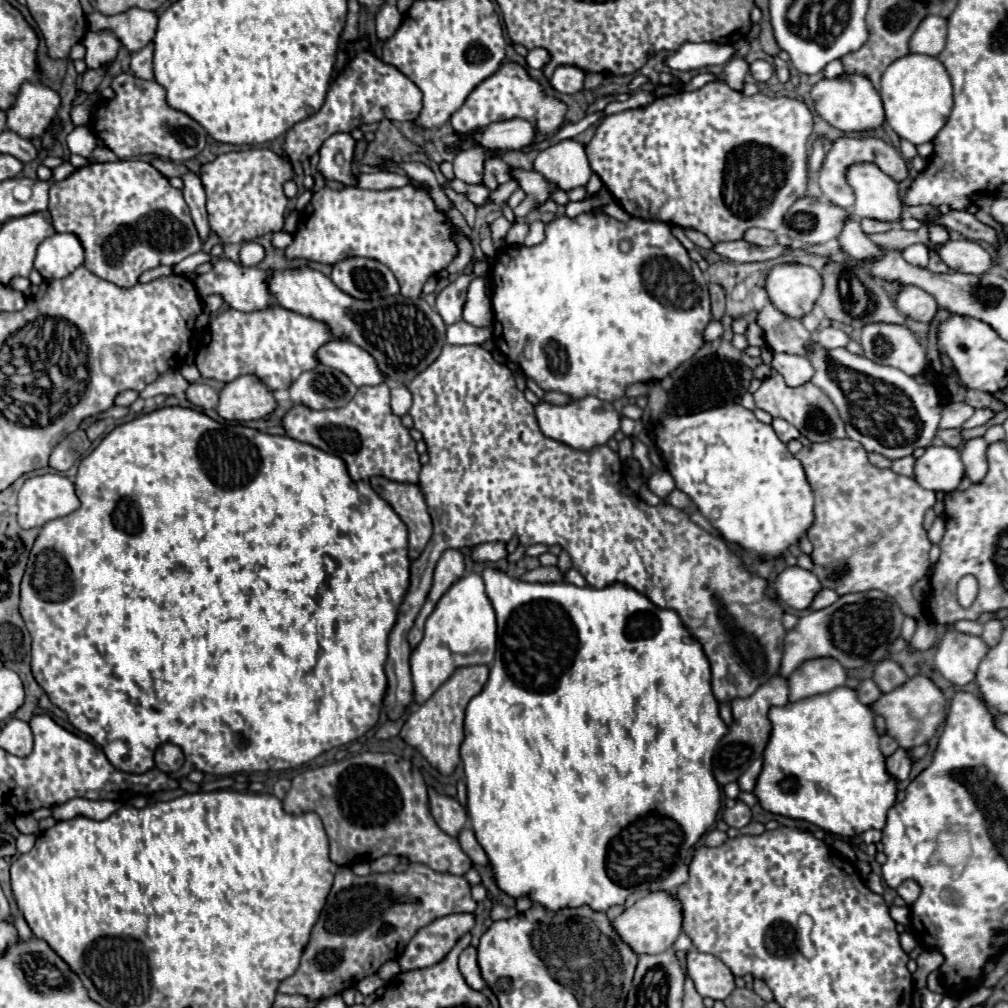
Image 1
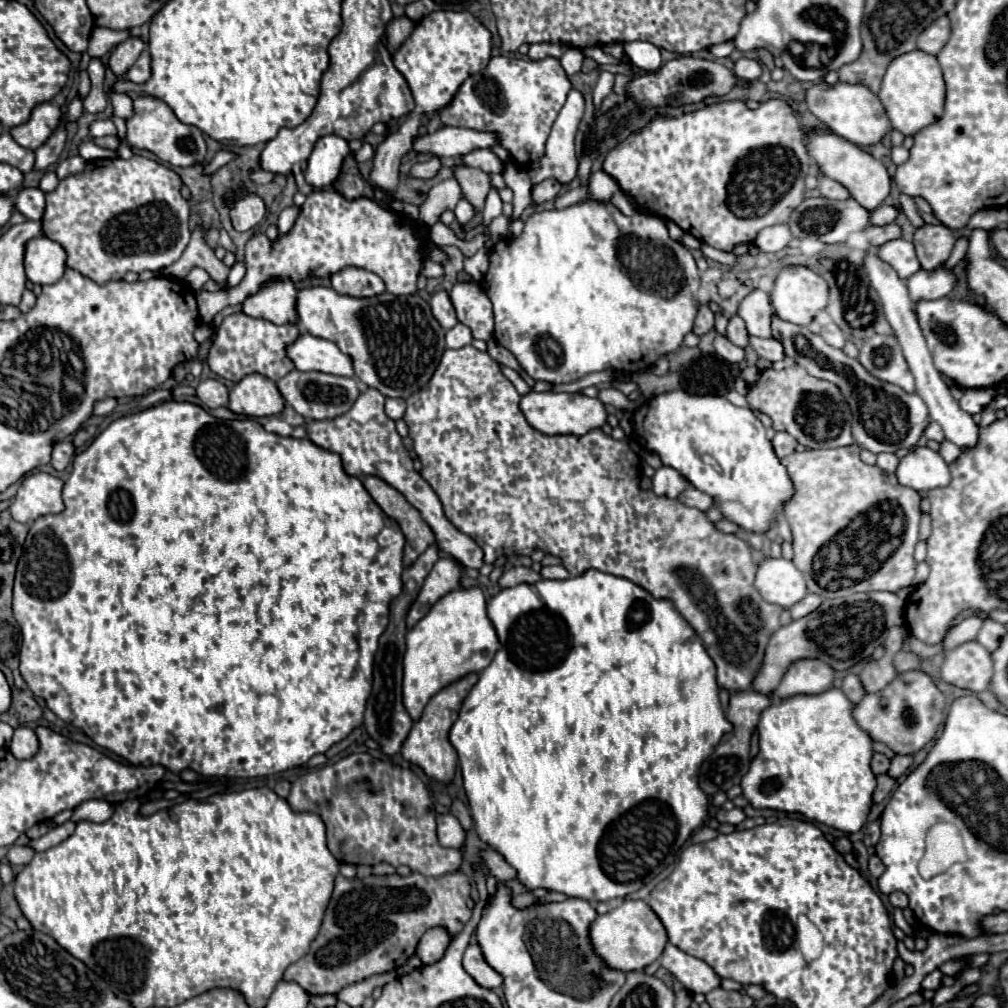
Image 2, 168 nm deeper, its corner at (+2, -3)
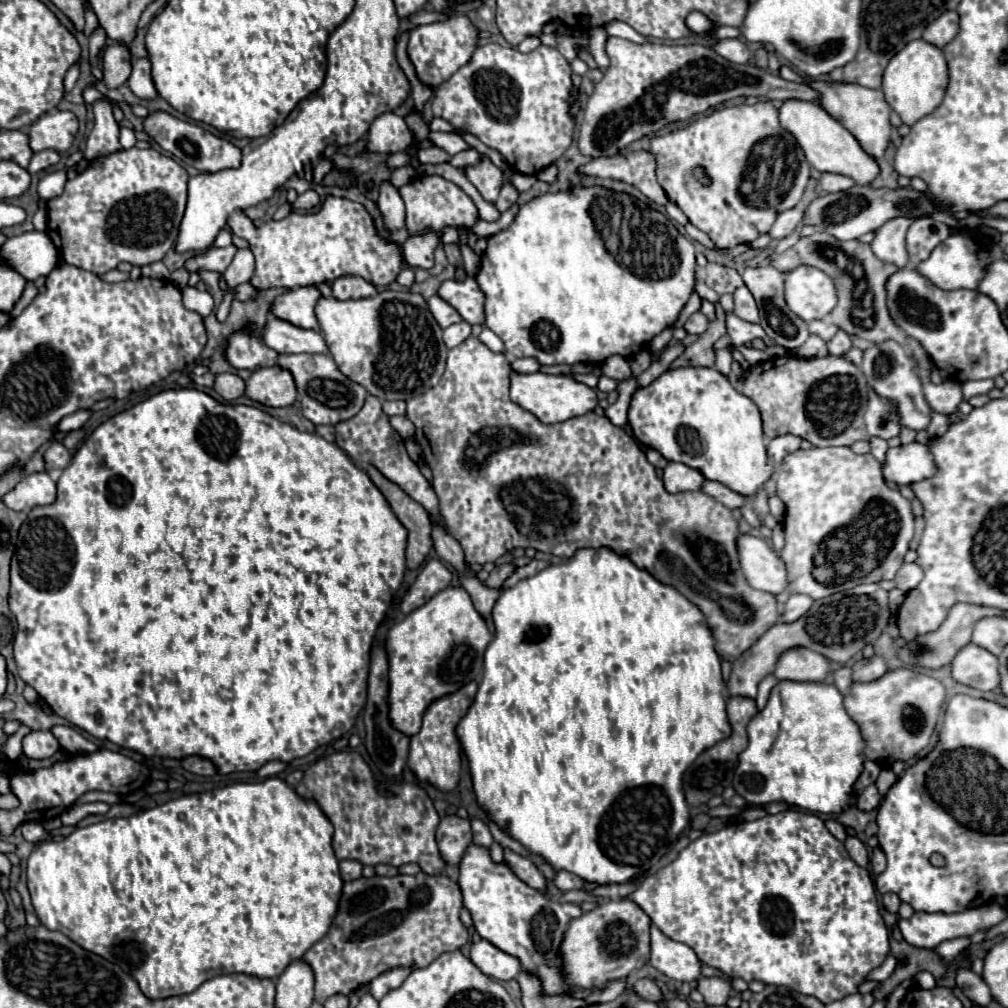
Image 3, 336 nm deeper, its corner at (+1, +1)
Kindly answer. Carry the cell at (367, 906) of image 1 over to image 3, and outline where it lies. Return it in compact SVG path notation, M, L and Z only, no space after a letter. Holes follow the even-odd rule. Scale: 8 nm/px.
M421 871L417 875L395 875L395 877L375 875L369 879L359 877L353 881L345 881L339 899L339 909L327 935L301 957L301 961L305 961L315 973L315 999L323 1003L327 997L335 993L349 995L359 985L373 981L375 977L393 967L401 965L411 965L415 969L427 967L427 963L435 961L441 953L459 949L469 939L469 933L459 919L461 909L463 909L461 889L455 881L451 881L445 875L433 877Z

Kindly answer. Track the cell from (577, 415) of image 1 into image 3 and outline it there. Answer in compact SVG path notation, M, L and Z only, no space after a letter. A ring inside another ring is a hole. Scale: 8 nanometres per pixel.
M511 373L511 401L533 413L541 423L561 423L573 417L581 417L597 407L597 395L583 383L577 383L563 375L517 375Z

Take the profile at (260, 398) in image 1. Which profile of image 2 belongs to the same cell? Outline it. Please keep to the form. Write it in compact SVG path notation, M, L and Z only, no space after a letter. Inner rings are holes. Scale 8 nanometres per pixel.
M248 375L230 391L228 409L248 417L278 415L284 409L284 399L272 379L264 375Z

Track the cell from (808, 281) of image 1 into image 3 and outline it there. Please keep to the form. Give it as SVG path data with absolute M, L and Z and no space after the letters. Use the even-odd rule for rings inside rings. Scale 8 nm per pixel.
M801 265L785 273L785 301L795 315L809 323L821 319L835 307L837 293L829 275Z

